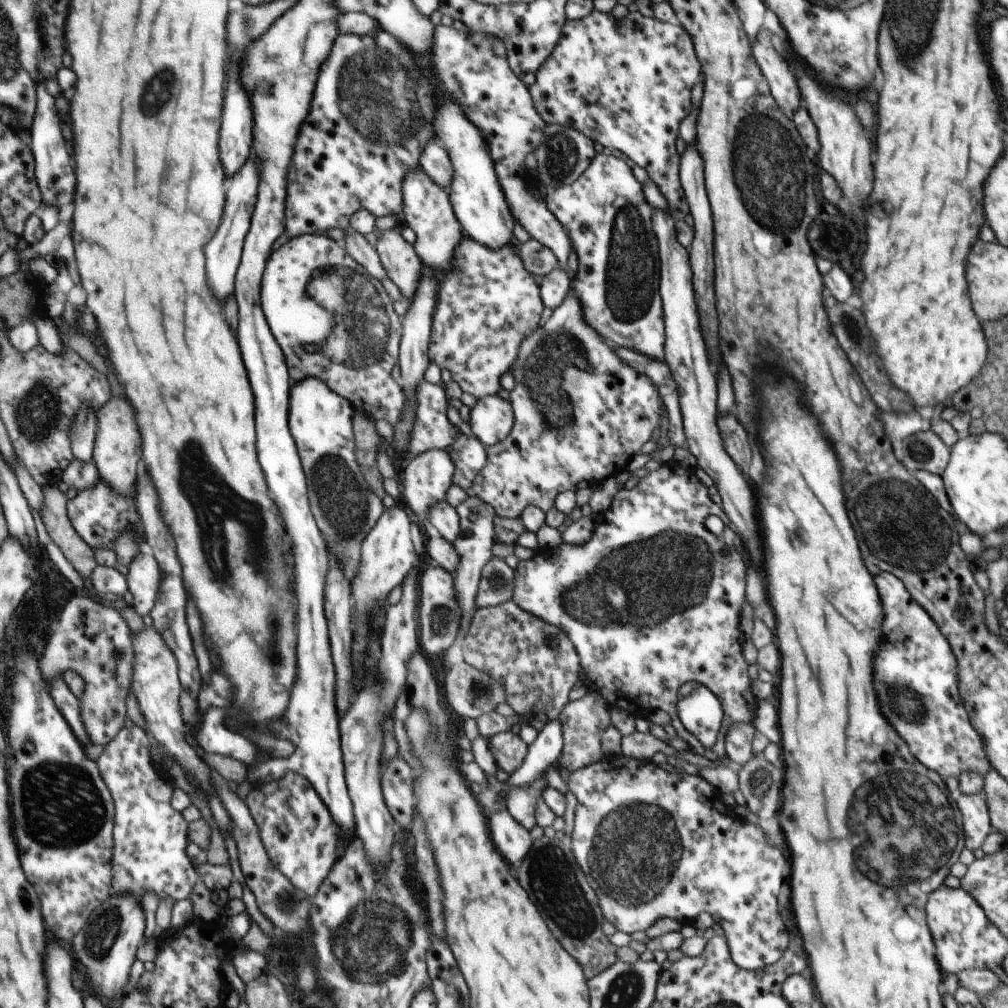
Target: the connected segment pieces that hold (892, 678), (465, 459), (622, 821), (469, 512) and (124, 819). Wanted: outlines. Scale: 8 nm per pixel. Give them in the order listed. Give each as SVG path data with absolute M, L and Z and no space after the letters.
M882 572L874 578L882 610L884 624L882 634L886 636L882 650L874 658L874 688L878 694L878 704L882 716L896 728L900 738L908 745L909 751L926 768L937 772L943 779L949 776L959 778L962 773L975 772L984 778L993 766L988 760L982 739L970 722L966 707L960 696L957 660L952 647L934 619L916 602L909 590L902 586L902 580L894 574Z
M459 432L455 441L446 448L455 464L453 483L471 491L476 475L486 466L487 452L478 438Z
M624 755L612 756L612 758L606 758L606 760L600 759L594 764L579 768L577 771L570 773L567 786L578 801L571 837L572 852L581 868L587 870L587 876L591 881L592 888L598 895L598 902L605 920L612 920L616 930L626 932L626 934L632 934L637 930L646 932L650 926L661 918L673 918L684 925L693 923L695 917L699 914L708 913L724 930L732 960L740 968L749 971L760 970L765 966L773 965L778 962L779 958L782 958L783 952L787 949L790 941L787 937L785 924L782 922L777 909L776 896L778 896L778 892L784 884L784 872L786 872L786 878L790 878L790 862L786 860L786 866L784 866L784 854L778 848L768 846L762 828L742 820L732 807L725 805L720 798L720 791L715 786L712 786L700 775L690 775L682 771L669 773L653 761L631 759Z
M472 493L470 497L455 509L459 514L461 532L453 542L459 556L459 563L454 572L453 579L455 589L457 590L457 603L461 610L461 616L470 617L470 614L476 612L478 608L475 600L479 589L479 582L481 581L482 569L490 560L490 557L493 556L492 546L496 542L493 522L496 511Z
M133 724L122 729L112 741L105 745L104 752L96 761L115 804L113 892L136 897L139 903L142 896L150 890L155 892L160 900L166 897L172 897L175 901L188 899L194 884L200 880L199 874L192 866L192 859L186 855L186 847L190 843L187 835L189 823L182 817L182 813L171 805L174 785L162 778L155 770L151 744L150 736L142 728Z

